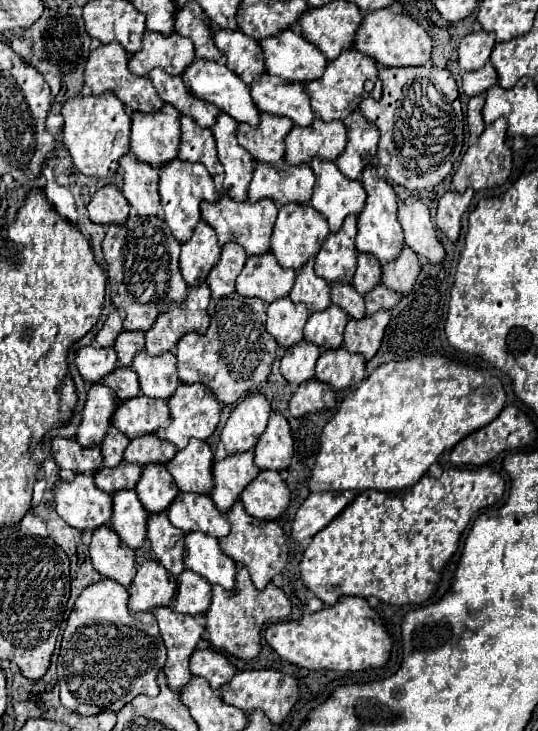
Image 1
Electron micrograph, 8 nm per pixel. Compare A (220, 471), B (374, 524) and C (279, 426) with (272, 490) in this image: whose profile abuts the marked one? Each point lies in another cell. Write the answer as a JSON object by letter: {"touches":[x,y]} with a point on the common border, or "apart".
{"A":{"touches":[248,485]},"B":"apart","C":{"touches":[272,470]}}

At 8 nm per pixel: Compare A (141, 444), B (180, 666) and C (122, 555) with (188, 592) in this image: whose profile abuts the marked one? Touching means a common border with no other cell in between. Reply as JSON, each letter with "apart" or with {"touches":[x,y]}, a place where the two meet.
{"A":"apart","B":{"touches":[180,612]},"C":"apart"}

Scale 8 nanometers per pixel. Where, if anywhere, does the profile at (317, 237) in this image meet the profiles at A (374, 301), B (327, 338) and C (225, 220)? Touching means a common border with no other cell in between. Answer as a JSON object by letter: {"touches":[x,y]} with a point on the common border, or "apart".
{"A":"apart","B":"apart","C":{"touches":[272,228]}}

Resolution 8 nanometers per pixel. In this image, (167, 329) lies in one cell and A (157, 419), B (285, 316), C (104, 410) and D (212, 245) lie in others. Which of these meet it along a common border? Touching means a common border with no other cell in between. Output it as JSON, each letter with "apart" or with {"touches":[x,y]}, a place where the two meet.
{"A":"apart","B":"apart","C":"apart","D":{"touches":[197,284]}}

